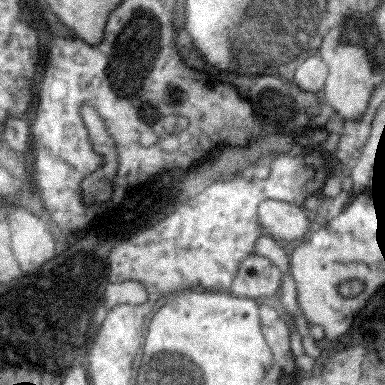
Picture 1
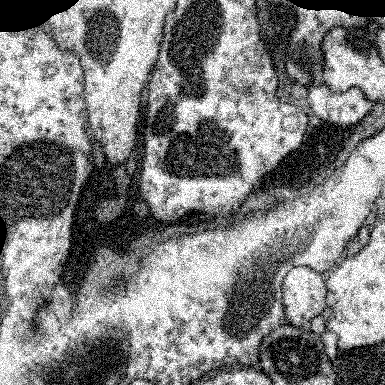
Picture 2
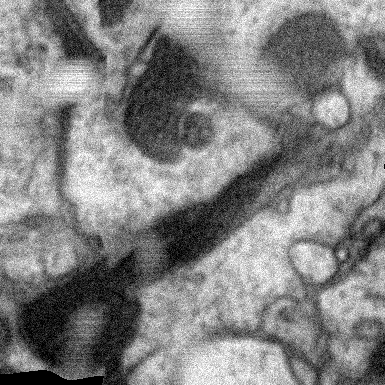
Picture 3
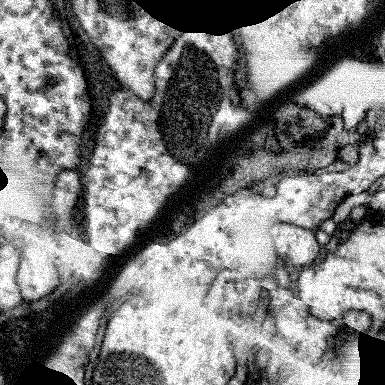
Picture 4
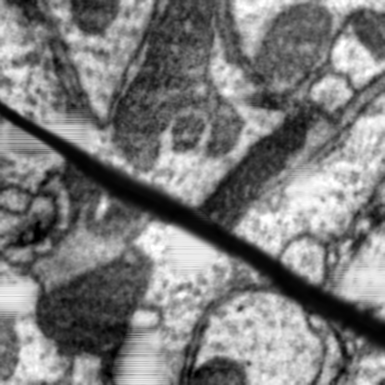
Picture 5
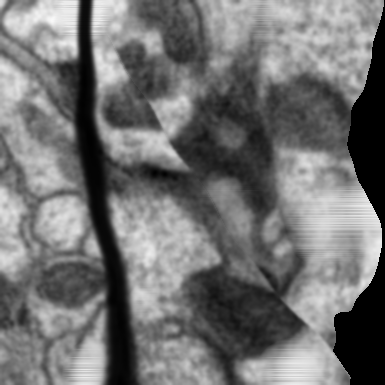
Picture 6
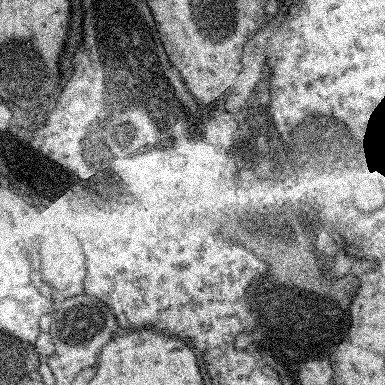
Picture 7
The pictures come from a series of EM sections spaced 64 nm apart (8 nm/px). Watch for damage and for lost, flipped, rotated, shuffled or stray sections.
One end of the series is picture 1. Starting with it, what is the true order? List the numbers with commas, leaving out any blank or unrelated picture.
1, 4, 3, 5, 7, 6, 2

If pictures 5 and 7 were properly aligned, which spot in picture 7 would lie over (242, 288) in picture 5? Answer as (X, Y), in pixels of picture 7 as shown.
(158, 327)

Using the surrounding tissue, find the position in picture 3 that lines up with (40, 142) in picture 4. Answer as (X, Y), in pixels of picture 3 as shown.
(21, 112)

